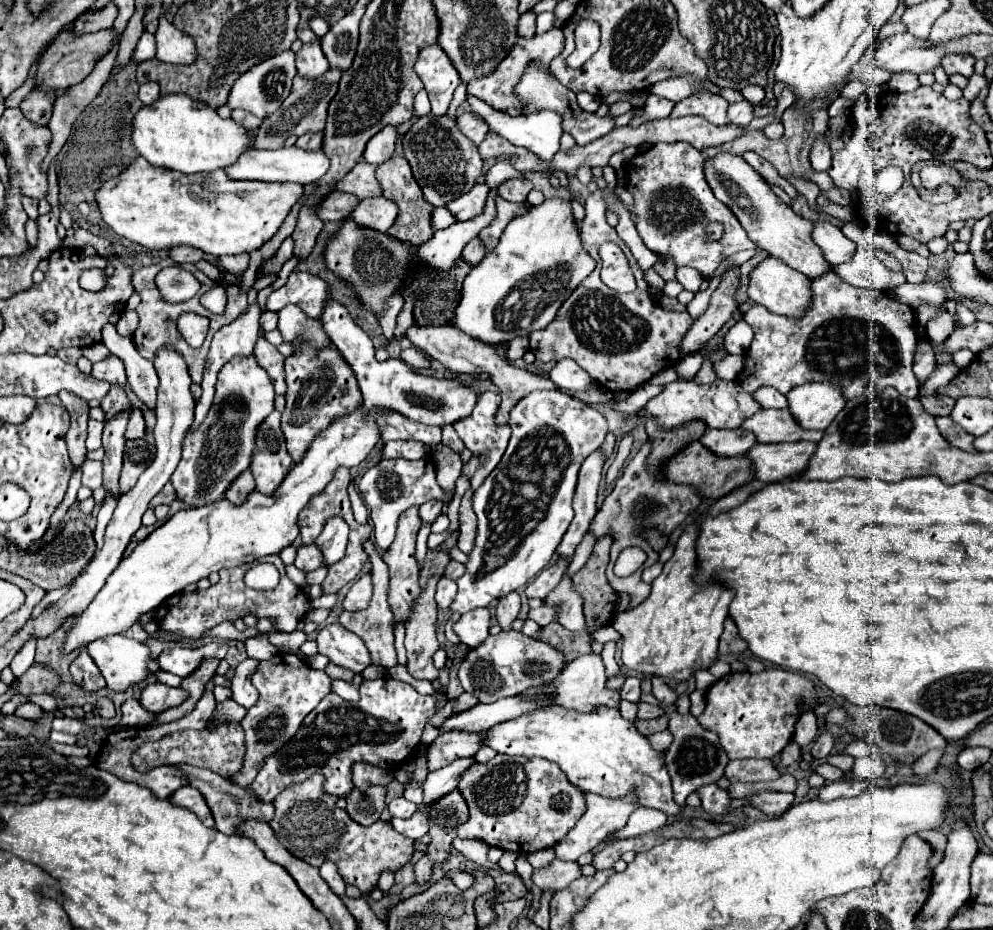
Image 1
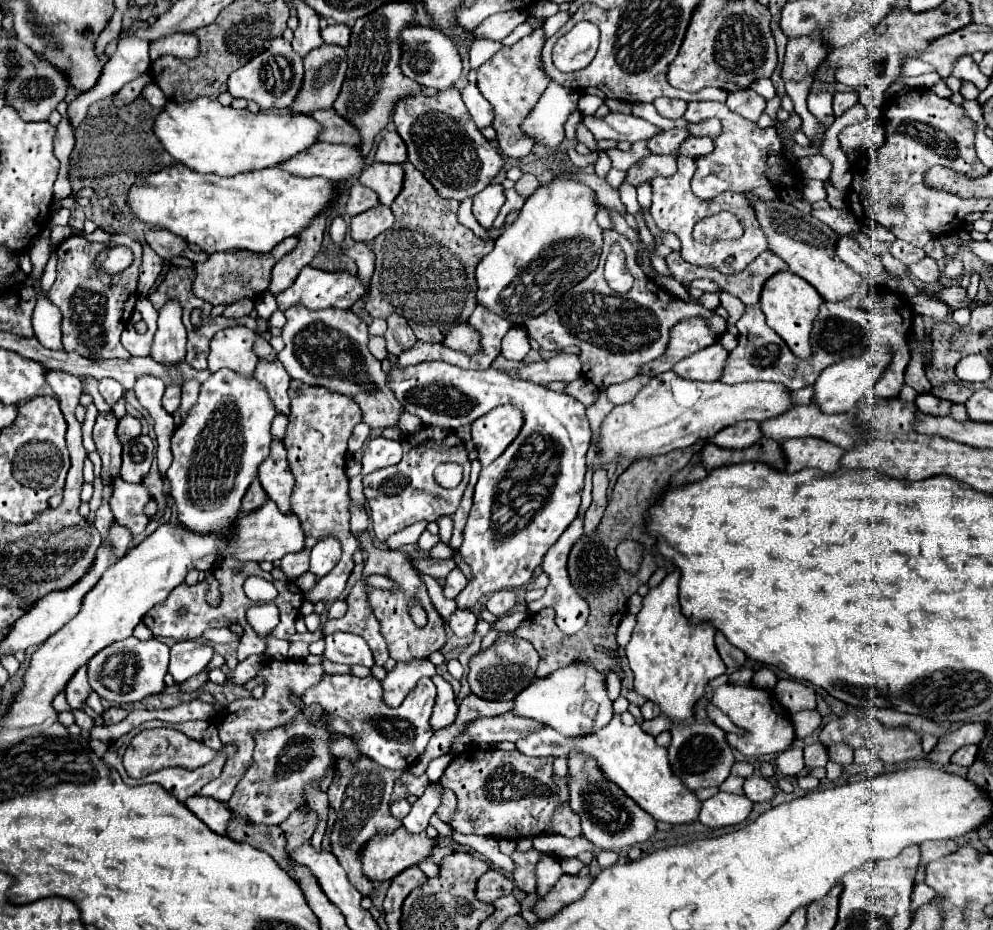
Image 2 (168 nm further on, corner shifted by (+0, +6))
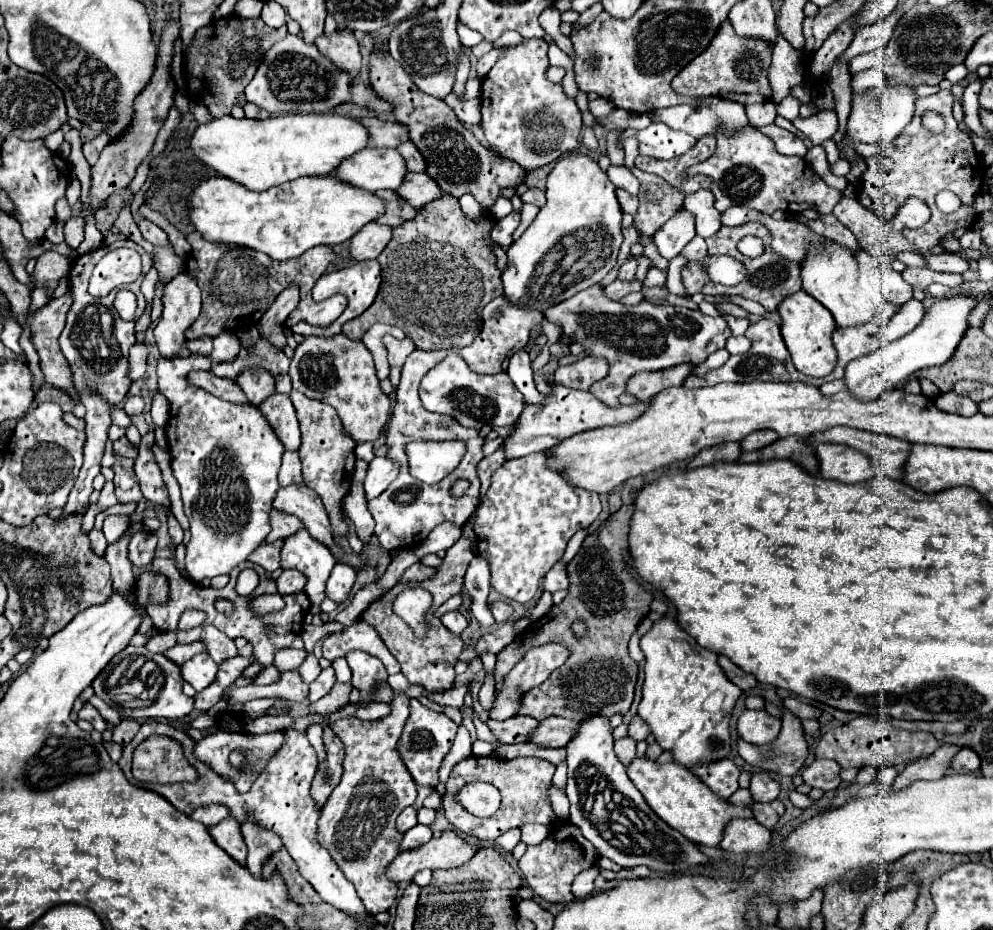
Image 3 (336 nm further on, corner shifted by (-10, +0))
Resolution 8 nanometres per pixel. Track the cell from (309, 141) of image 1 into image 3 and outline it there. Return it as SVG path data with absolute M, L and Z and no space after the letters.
M376 117L358 119L368 129L368 147L398 147L408 141L404 125L392 121L380 121Z

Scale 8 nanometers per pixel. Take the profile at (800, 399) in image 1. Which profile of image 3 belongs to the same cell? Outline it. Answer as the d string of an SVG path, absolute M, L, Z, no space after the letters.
M964 293L950 299L936 301L926 311L922 323L914 331L848 363L844 373L844 383L848 393L852 393L860 401L872 401L872 399L878 399L884 391L894 389L900 381L906 381L914 371L948 361L958 341L962 339L964 331L968 329L966 319L968 319L968 313L974 309L974 305L976 305L976 299Z

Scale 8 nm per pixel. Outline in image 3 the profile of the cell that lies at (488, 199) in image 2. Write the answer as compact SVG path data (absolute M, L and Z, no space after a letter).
M512 211L510 215L496 219L496 223L492 225L492 231L490 231L490 239L502 247L510 247L512 233L518 227L518 223L520 223L520 211Z

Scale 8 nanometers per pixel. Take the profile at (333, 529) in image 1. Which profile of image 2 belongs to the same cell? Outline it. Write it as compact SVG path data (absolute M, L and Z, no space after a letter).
M326 537L322 541L318 541L312 547L312 555L310 555L310 571L316 577L324 577L328 575L340 561L342 555L342 547L338 545L338 541L334 541L332 537Z

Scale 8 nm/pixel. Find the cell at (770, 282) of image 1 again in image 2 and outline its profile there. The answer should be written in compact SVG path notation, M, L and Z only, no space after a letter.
M782 271L782 273L776 273L774 277L770 277L770 281L766 281L766 285L762 289L762 297L760 297L760 307L766 315L766 323L786 341L790 351L802 359L810 357L810 353L812 353L810 331L812 331L812 321L816 319L820 305L822 305L822 299L818 297L818 291L808 281L802 281L798 275L794 275L790 271Z

